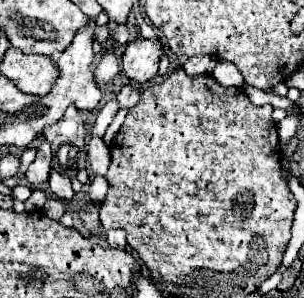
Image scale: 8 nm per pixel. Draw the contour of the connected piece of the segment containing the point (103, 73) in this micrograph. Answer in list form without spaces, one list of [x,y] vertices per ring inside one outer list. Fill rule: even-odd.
[[[106,53],[102,57],[102,61],[98,63],[98,67],[94,71],[94,77],[96,77],[98,85],[106,85],[118,75],[118,71],[120,71],[120,63],[118,63],[116,55],[114,53]]]

